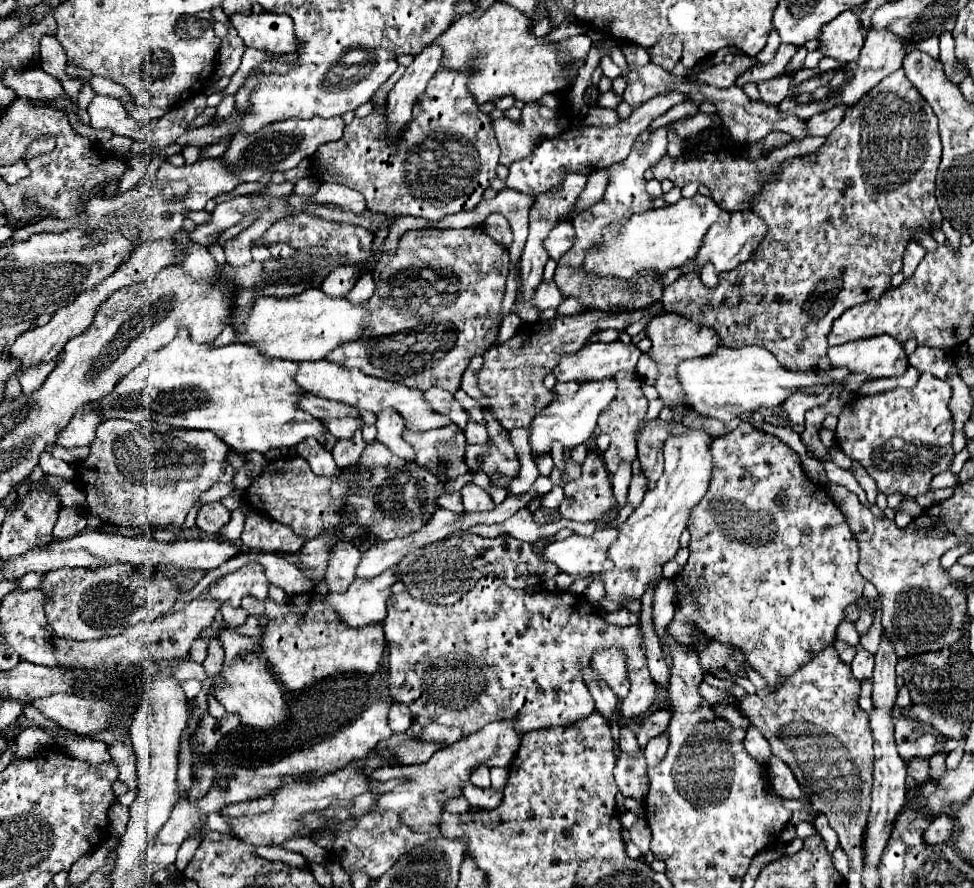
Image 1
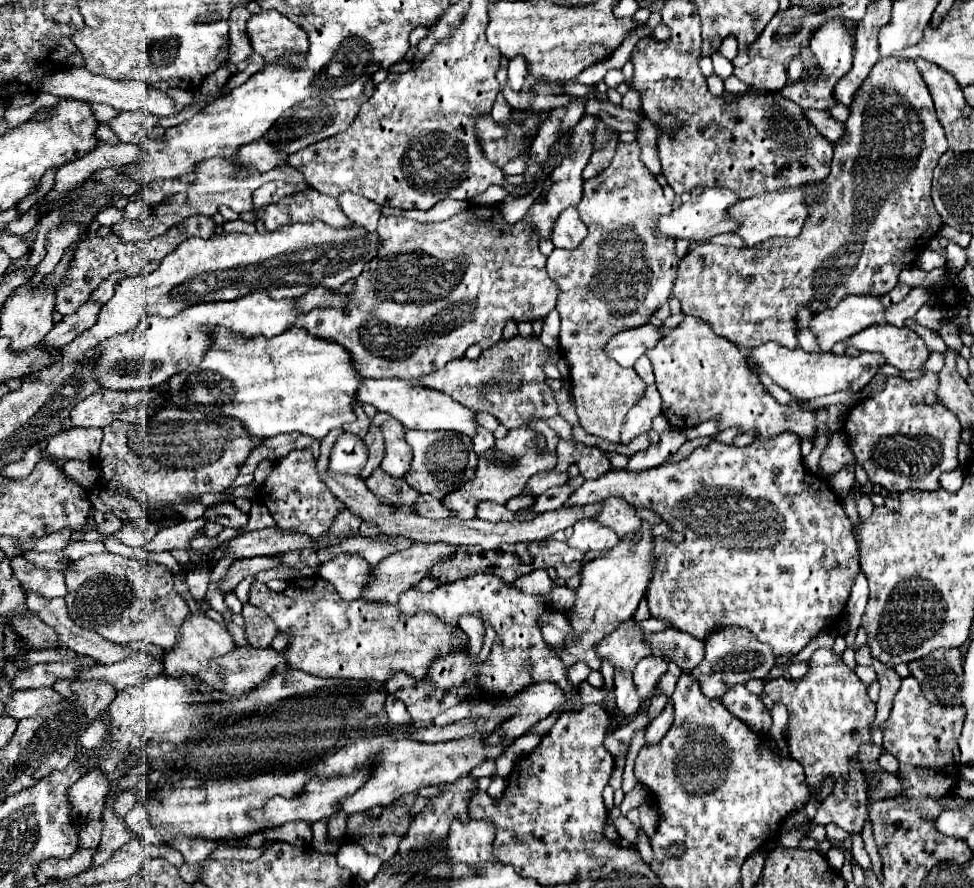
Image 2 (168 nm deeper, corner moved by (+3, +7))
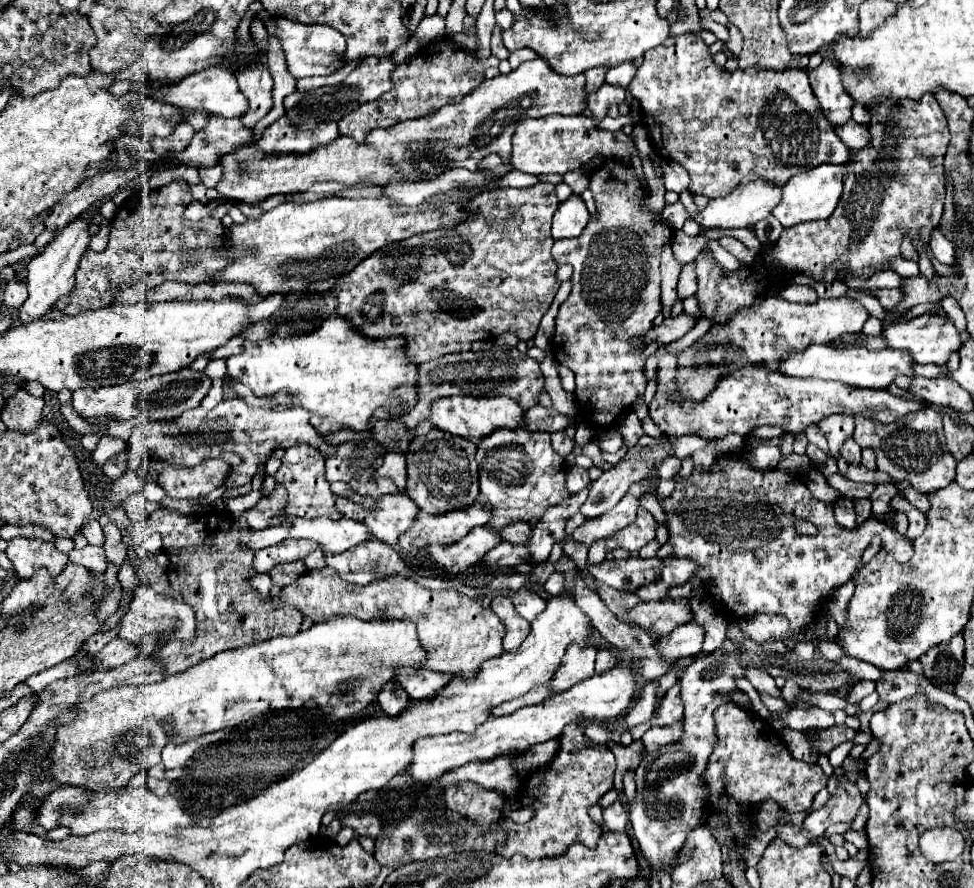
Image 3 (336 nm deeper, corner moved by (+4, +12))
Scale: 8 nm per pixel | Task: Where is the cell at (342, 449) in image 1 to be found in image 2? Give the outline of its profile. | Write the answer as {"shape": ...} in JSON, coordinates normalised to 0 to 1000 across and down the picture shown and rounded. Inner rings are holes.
{"shape":[[[352,489],[340,505],[338,529],[344,534],[369,536],[371,529],[375,527],[375,523],[377,523],[377,502],[375,502],[375,498],[371,498],[369,491]]]}

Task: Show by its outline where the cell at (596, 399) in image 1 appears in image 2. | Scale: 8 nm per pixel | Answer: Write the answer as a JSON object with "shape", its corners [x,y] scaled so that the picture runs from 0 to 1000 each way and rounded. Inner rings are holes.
{"shape":[[[541,477],[541,480],[535,480],[531,484],[525,484],[521,489],[521,493],[510,495],[508,507],[504,507],[502,511],[514,507],[514,509],[521,509],[521,511],[529,514],[529,518],[525,523],[514,523],[514,520],[502,520],[498,516],[492,516],[492,525],[490,525],[488,538],[484,543],[479,543],[477,547],[473,547],[471,552],[459,556],[455,561],[455,570],[461,577],[465,577],[467,581],[475,583],[475,586],[486,586],[486,583],[490,583],[490,570],[492,570],[492,565],[504,563],[504,565],[510,565],[510,568],[518,568],[523,561],[533,559],[537,554],[537,550],[541,547],[541,541],[547,534],[551,534],[553,529],[570,527],[570,523],[572,523],[572,511],[566,511],[564,507],[560,507],[557,511],[553,511],[551,505],[545,502],[545,498],[549,495],[549,491],[551,491],[551,486]]]}

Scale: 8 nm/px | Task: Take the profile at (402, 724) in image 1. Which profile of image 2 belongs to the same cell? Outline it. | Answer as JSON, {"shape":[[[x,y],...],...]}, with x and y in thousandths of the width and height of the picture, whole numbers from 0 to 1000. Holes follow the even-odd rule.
{"shape":[[[397,782],[395,800],[397,800],[399,811],[401,811],[403,815],[408,815],[408,818],[416,818],[416,815],[420,815],[420,813],[422,813],[422,806],[420,806],[420,802],[418,802],[416,793],[414,793],[410,786],[401,784],[401,782]]]}

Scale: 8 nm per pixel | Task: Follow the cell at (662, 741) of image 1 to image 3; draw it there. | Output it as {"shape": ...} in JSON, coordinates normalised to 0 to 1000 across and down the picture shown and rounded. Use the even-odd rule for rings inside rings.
{"shape":[[[694,769],[682,783],[682,787],[680,787],[674,805],[667,810],[667,814],[674,819],[684,819],[684,816],[692,816],[698,810],[700,810],[700,787],[698,787],[698,774]]]}

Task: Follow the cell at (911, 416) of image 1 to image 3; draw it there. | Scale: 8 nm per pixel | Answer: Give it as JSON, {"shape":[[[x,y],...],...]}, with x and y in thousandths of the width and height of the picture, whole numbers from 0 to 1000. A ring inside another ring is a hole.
{"shape":[[[945,461],[940,465],[928,467],[918,476],[903,476],[889,467],[877,470],[879,499],[889,506],[893,503],[899,510],[899,524],[903,530],[912,533],[916,542],[934,542],[943,553],[955,555],[971,548],[979,542],[982,535],[982,517],[971,503],[967,470],[961,461]]]}

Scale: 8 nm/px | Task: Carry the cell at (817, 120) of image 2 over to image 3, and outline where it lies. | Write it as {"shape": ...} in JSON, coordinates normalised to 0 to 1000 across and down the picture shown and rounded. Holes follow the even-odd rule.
{"shape":[[[873,134],[873,139],[860,141],[856,145],[858,145],[858,152],[864,157],[864,161],[871,163],[873,168],[881,168],[881,166],[887,166],[891,161],[889,141],[881,141],[877,134]]]}

